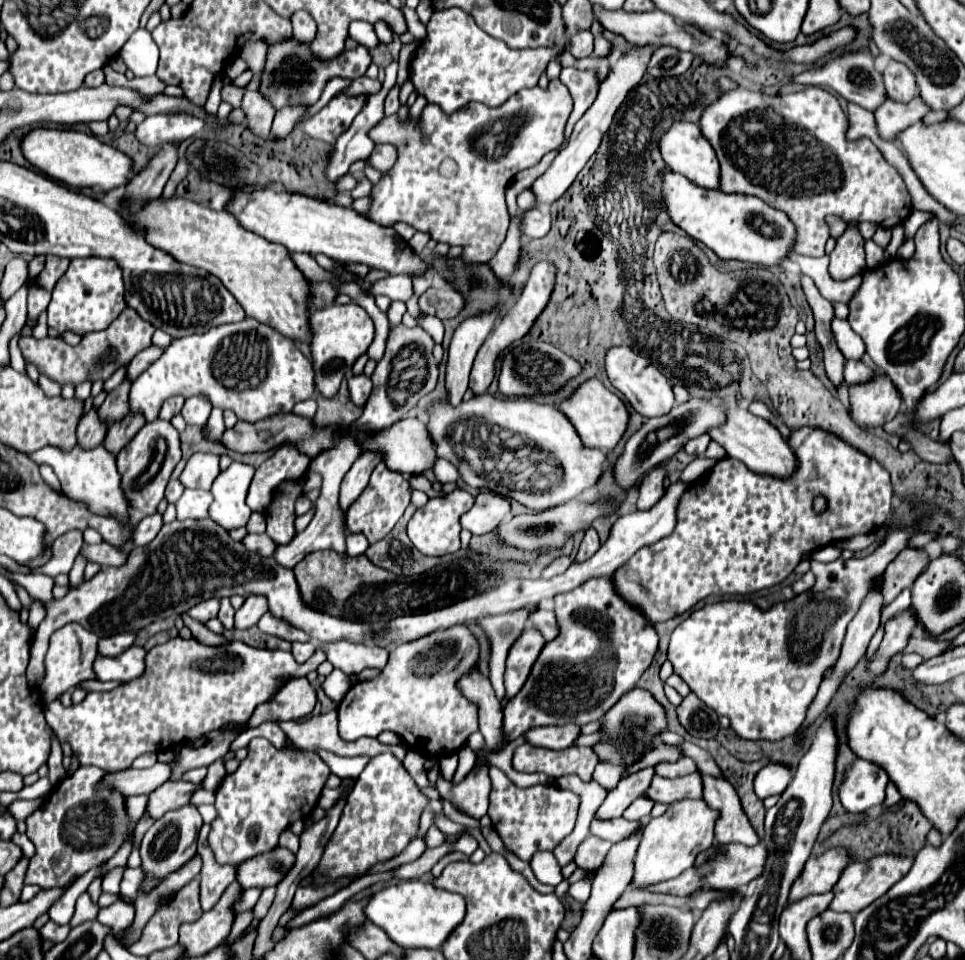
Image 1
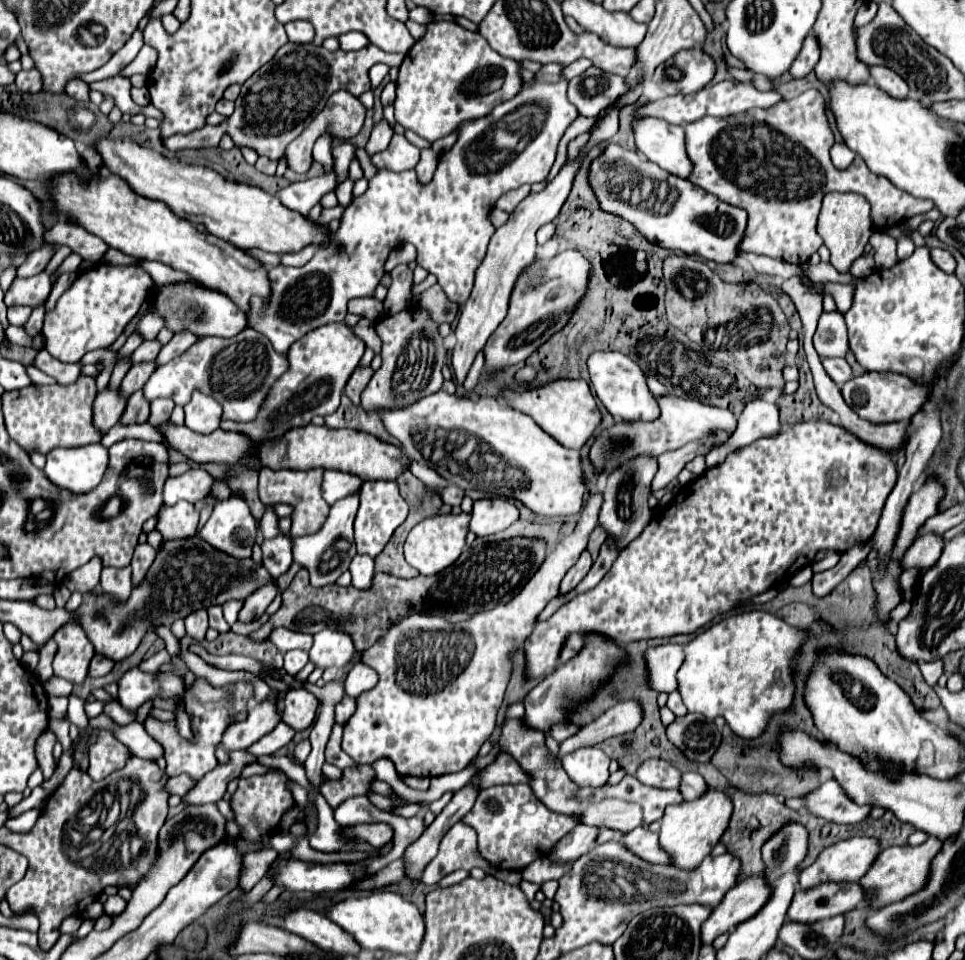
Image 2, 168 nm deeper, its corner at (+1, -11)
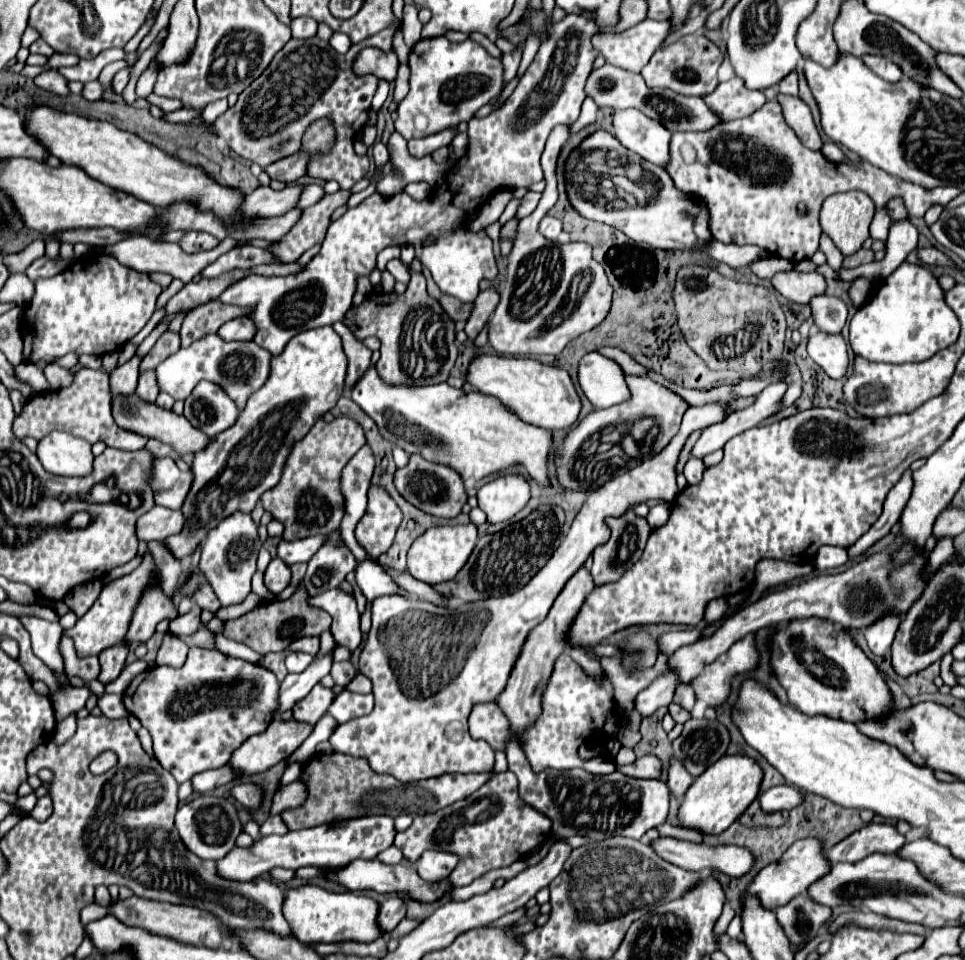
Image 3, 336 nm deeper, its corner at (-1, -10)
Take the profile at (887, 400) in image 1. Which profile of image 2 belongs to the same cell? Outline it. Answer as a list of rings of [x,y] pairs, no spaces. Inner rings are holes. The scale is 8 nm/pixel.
[[[866,372],[862,376],[856,376],[842,386],[842,394],[844,394],[846,404],[860,418],[864,418],[872,424],[910,420],[910,416],[914,416],[914,412],[926,400],[926,388],[920,388],[912,380],[908,380],[900,374],[890,374],[890,372]]]

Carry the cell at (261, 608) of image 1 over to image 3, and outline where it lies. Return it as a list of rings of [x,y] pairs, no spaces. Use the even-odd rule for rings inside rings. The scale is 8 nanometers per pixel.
[[[276,557],[276,559],[270,561],[270,565],[268,565],[266,573],[264,573],[264,583],[266,583],[266,587],[270,591],[282,593],[290,585],[290,577],[292,577],[290,567],[282,559]]]

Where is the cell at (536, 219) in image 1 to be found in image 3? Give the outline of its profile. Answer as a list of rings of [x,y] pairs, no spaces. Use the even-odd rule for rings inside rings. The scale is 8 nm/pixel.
[[[544,217],[542,223],[540,223],[540,233],[546,237],[546,239],[556,239],[562,231],[562,221],[560,219],[554,219],[554,217]]]

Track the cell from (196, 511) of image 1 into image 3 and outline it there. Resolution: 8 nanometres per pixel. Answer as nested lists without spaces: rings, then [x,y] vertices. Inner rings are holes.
[[[152,507],[136,521],[136,537],[138,541],[144,543],[160,541],[180,531],[180,525],[184,525],[184,515],[180,515],[180,511],[168,511],[166,507]]]

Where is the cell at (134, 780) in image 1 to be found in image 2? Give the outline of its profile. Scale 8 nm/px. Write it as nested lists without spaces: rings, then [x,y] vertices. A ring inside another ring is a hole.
[[[172,776],[172,778],[168,778],[168,780],[166,780],[164,790],[166,790],[168,794],[184,796],[192,786],[194,786],[194,782],[190,780],[190,776]]]

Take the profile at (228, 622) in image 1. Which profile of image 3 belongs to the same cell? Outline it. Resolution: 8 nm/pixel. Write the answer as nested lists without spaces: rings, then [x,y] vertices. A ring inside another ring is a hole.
[[[204,583],[202,587],[198,587],[198,589],[192,593],[192,599],[196,601],[198,607],[208,609],[208,611],[212,611],[212,613],[216,613],[216,611],[220,609],[220,603],[218,603],[218,599],[216,599],[216,595],[214,595],[214,591],[212,591],[212,587],[210,587],[208,583]]]

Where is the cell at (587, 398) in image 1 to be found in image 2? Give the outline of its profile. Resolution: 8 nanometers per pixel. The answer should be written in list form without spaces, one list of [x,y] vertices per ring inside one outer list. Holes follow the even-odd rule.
[[[556,380],[542,388],[526,392],[506,390],[504,398],[512,408],[532,416],[536,424],[540,424],[552,438],[556,438],[566,448],[582,450],[582,446],[594,436],[596,428],[602,424],[602,414],[598,410],[596,398],[590,392],[588,382],[584,380]]]

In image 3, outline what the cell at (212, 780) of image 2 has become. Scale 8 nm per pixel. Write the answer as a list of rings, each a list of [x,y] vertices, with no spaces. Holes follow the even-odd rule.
[[[276,717],[268,725],[268,731],[252,735],[242,743],[240,749],[236,749],[236,755],[232,755],[230,765],[240,767],[244,775],[266,771],[282,759],[290,757],[312,733],[312,729],[314,727],[308,723],[300,723],[296,719],[282,721],[280,717]]]

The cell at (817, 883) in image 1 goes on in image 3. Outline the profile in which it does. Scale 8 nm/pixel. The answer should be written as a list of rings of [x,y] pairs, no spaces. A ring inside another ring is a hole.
[[[870,823],[842,839],[826,855],[832,863],[838,861],[856,863],[872,853],[896,853],[902,849],[904,843],[906,837],[900,835],[896,827],[888,823]]]

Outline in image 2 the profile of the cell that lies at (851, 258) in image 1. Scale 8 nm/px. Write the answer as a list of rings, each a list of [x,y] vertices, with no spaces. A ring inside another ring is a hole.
[[[828,194],[822,204],[822,212],[818,218],[818,234],[822,236],[824,244],[830,250],[830,264],[846,274],[850,272],[850,266],[856,258],[864,254],[864,246],[868,244],[868,238],[872,236],[874,228],[870,224],[870,206],[864,196],[858,194]]]

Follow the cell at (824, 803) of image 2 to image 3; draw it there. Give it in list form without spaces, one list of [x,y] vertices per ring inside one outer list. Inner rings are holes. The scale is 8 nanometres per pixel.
[[[778,785],[770,787],[760,795],[760,809],[764,813],[776,813],[776,811],[790,811],[800,803],[802,793],[790,785]]]

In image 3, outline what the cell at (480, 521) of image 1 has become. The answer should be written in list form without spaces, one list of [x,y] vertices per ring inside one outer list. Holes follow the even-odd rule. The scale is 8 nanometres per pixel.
[[[514,471],[498,475],[478,491],[480,509],[488,515],[490,523],[502,523],[512,519],[530,499],[528,479]]]

